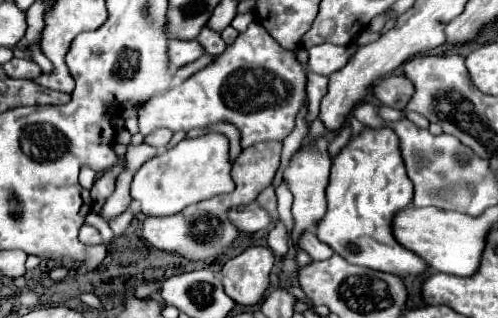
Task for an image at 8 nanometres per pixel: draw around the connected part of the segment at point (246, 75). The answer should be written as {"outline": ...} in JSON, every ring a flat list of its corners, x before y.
{"outline":[[253,21,247,27,247,31,239,33,239,37,231,45,227,45,227,49,213,63,193,73,181,85,169,89,167,93,155,95,147,103,143,103,138,111,139,132,145,135,161,127,169,127,173,133,209,129,217,121,227,121,239,129,241,149,247,149,263,141,283,141,293,131,295,117,305,103,305,81,305,67,297,61,297,57,291,51,277,45,277,41,269,37,265,27]]}

